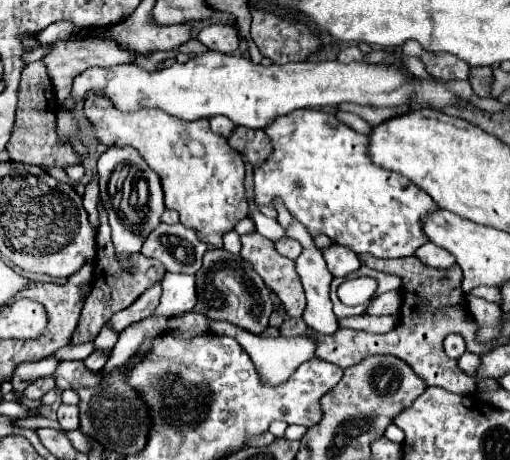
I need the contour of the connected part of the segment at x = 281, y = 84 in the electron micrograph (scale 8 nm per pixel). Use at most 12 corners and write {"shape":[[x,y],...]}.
{"shape":[[205,51],[161,71],[91,67],[119,111],[225,115],[265,129],[295,109],[453,105],[441,83],[367,63],[255,65]]}

